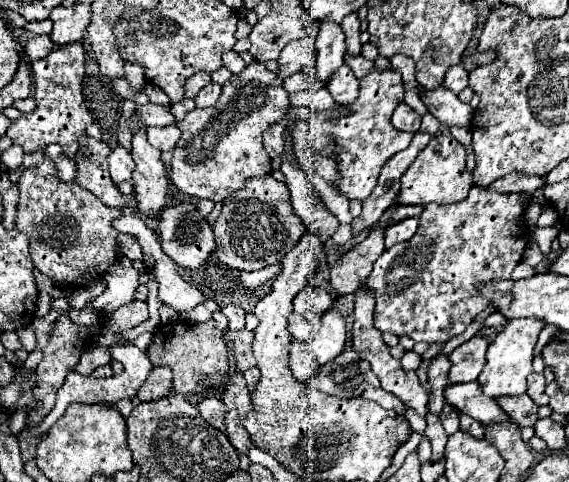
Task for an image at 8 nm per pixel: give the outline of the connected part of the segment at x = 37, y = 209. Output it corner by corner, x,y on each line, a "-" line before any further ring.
48,157
38,167
22,171
18,189
16,229
30,237
34,267
66,287
86,287
102,279
108,267
116,263
118,231
112,227
112,221
122,217
124,211
104,205
76,181
60,181
56,165

